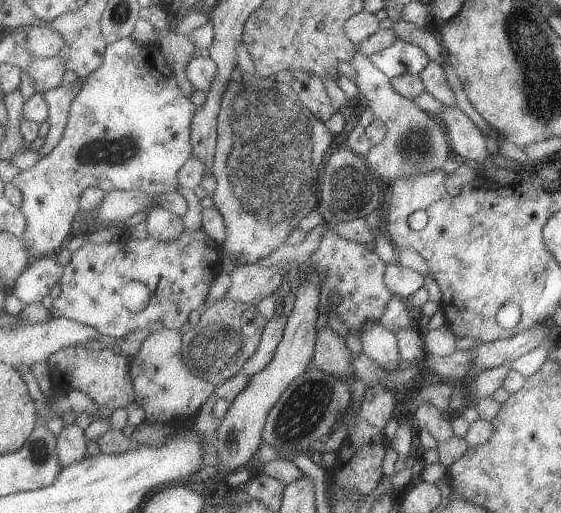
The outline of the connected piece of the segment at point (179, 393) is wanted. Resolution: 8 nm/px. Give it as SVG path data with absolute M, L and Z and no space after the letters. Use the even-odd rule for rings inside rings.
M163 329L154 331L143 343L138 355L130 358L132 379L136 390L136 402L145 410L145 421L171 422L181 418L179 410L200 410L216 392L216 386L203 377L191 372L184 360L183 335L185 330ZM159 410L175 410L175 412L159 412Z

